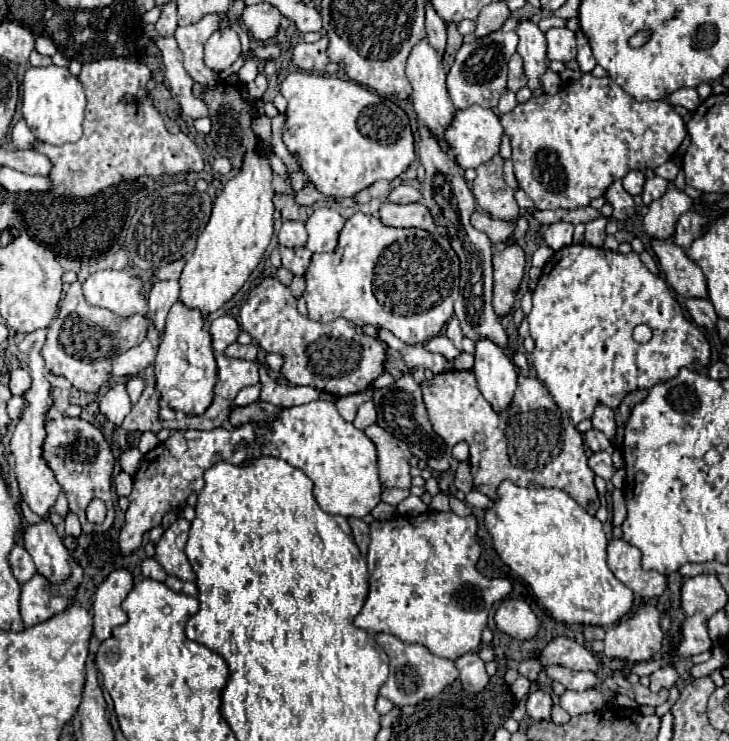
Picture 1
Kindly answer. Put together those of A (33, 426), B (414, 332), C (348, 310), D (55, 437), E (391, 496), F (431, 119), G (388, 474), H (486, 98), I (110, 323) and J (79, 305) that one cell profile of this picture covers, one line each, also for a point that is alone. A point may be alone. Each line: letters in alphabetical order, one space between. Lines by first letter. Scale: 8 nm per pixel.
A
B C
D
E
F
G
H
I J

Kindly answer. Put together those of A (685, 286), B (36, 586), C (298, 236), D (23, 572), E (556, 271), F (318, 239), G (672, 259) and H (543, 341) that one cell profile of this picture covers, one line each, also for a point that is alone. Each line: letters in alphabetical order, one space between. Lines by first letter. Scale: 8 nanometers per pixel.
A G
B
C
D
E H
F

